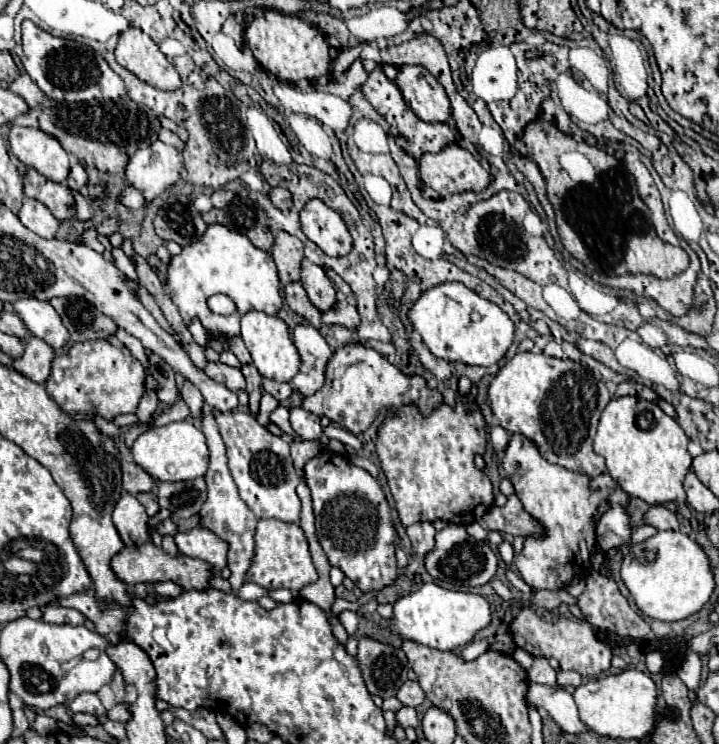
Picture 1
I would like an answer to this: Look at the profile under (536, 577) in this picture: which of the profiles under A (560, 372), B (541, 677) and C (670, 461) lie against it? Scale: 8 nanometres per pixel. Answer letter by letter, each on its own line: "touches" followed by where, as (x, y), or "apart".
A: touches (556, 463)
B: apart
C: touches (612, 477)

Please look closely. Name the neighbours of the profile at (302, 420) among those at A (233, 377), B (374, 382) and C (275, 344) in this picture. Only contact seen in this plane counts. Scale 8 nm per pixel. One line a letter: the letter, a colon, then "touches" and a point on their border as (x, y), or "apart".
A: apart
B: touches (310, 411)
C: apart

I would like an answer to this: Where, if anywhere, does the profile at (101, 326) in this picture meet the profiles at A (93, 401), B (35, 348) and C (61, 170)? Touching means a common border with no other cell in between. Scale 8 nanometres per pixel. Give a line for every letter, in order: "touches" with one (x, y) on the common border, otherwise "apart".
A: touches (89, 340)
B: apart
C: apart

